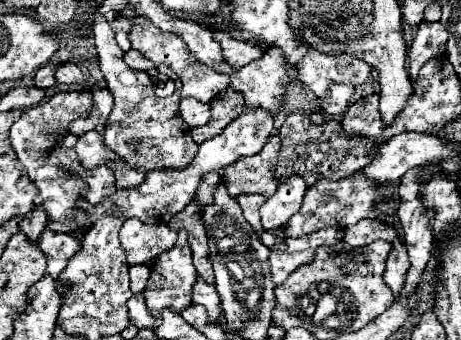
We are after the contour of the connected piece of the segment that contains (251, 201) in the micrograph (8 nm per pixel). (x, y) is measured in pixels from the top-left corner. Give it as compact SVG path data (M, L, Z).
M239 194L239 196L237 196L237 202L241 204L245 218L251 222L251 226L257 234L263 232L259 209L260 206L264 204L265 200L266 198L261 194Z

